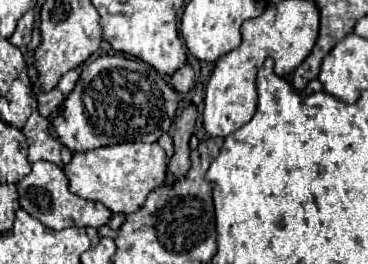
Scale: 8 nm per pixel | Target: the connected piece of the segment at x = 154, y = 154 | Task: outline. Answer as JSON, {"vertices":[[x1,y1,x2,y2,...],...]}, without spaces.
{"vertices":[[125,142,75,154,71,164,65,168,65,174,73,194,89,202,101,202,115,214,131,214,143,206,151,190,159,188,165,182,167,156,157,142]]}

